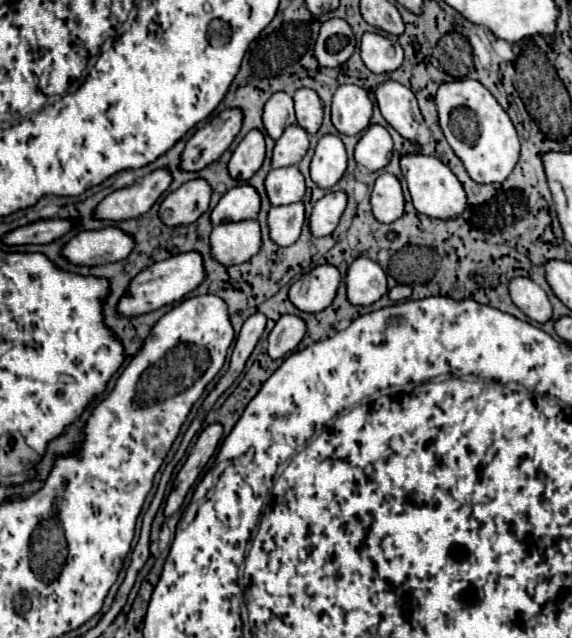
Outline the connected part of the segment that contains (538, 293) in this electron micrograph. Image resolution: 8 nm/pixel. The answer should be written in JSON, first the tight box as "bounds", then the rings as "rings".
{"bounds":[510,278,552,322],"rings":[[[514,278],[510,282],[512,302],[534,322],[548,322],[552,318],[552,304],[546,292],[530,278]]]}

